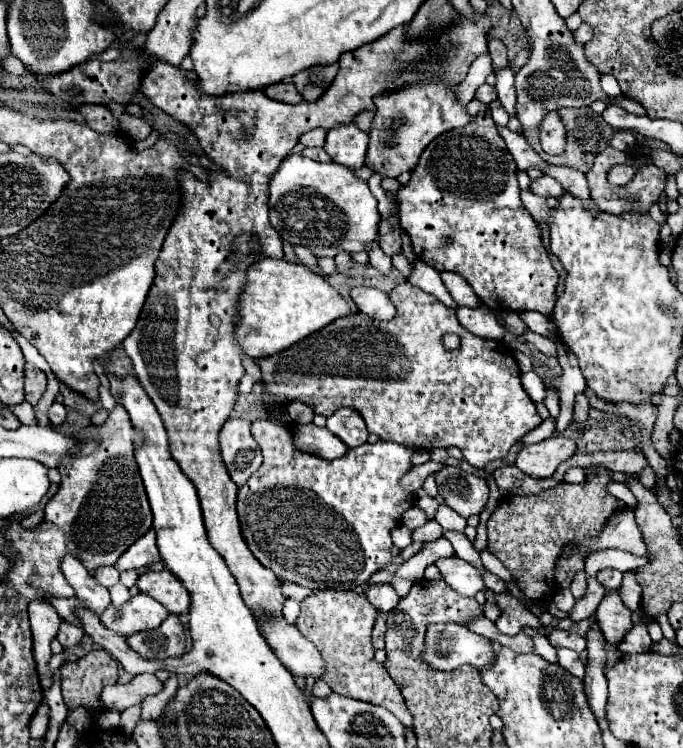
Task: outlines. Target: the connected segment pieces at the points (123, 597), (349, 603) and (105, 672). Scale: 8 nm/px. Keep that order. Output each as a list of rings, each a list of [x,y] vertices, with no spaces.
[[[124,585],[110,587],[110,595],[112,595],[112,605],[114,607],[122,607],[130,599],[130,591]]]
[[[330,589],[306,597],[300,605],[302,613],[296,619],[296,627],[308,641],[318,647],[322,659],[326,661],[328,675],[324,675],[324,681],[332,687],[332,691],[358,701],[380,705],[388,709],[394,717],[398,717],[402,725],[412,729],[412,715],[406,709],[400,689],[384,669],[384,663],[378,663],[374,659],[371,633],[378,611],[376,607],[372,607],[366,593]]]
[[[106,651],[88,653],[86,657],[64,663],[60,669],[62,697],[68,707],[82,705],[92,713],[100,711],[100,691],[104,685],[114,685],[118,679],[116,661]]]

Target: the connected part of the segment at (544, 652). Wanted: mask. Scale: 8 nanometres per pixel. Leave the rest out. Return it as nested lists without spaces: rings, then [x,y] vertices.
[[[522,629],[522,633],[526,633],[532,641],[534,641],[534,651],[538,653],[538,655],[542,655],[544,659],[550,659],[552,663],[556,663],[558,659],[556,659],[556,651],[554,651],[554,647],[548,643],[548,639],[544,637],[544,635],[538,635],[538,633],[528,633],[526,629]]]

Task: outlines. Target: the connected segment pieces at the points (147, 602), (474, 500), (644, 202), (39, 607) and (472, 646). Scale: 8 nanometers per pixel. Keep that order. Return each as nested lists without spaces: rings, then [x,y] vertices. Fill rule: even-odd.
[[[138,593],[130,599],[122,609],[114,609],[112,605],[102,613],[100,621],[116,631],[118,635],[132,635],[144,629],[158,627],[170,613],[162,603],[152,599],[150,595]]]
[[[450,465],[436,471],[434,479],[444,503],[462,517],[468,519],[484,509],[488,501],[488,485],[484,479]]]
[[[612,147],[604,149],[604,151],[596,157],[596,161],[594,161],[592,169],[588,171],[586,179],[588,179],[590,191],[592,191],[592,199],[596,199],[596,205],[598,205],[604,213],[622,215],[624,211],[632,211],[632,209],[636,209],[636,211],[640,211],[640,213],[648,213],[650,207],[652,207],[654,203],[658,203],[658,199],[660,199],[660,195],[662,195],[662,191],[664,191],[664,171],[658,169],[656,165],[652,165],[652,163],[640,165],[638,159],[640,159],[640,157],[638,157],[636,153],[632,153],[632,151],[618,151],[618,149],[612,149]],[[616,165],[632,165],[632,167],[636,167],[634,177],[632,177],[626,185],[612,185],[612,183],[608,181],[606,175],[608,175],[608,171],[610,171],[612,167],[616,167]]]
[[[34,599],[28,605],[28,617],[30,617],[32,635],[34,635],[34,659],[38,665],[40,681],[42,681],[42,687],[48,689],[52,685],[52,679],[48,675],[46,663],[52,657],[50,641],[56,637],[56,631],[60,625],[60,615],[56,613],[56,609],[50,603]]]
[[[442,623],[442,625],[430,625],[430,629],[426,631],[422,661],[434,671],[452,671],[460,665],[472,665],[480,669],[492,661],[492,655],[494,655],[494,645],[486,637],[480,637],[472,633],[468,627],[456,623]]]

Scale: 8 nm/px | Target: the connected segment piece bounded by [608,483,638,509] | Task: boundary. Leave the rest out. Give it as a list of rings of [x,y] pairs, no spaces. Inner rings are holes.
[[[610,483],[608,489],[610,489],[610,493],[612,493],[614,497],[622,499],[630,509],[636,509],[638,501],[636,501],[636,497],[632,495],[632,491],[628,489],[628,485],[624,485],[624,483]]]

